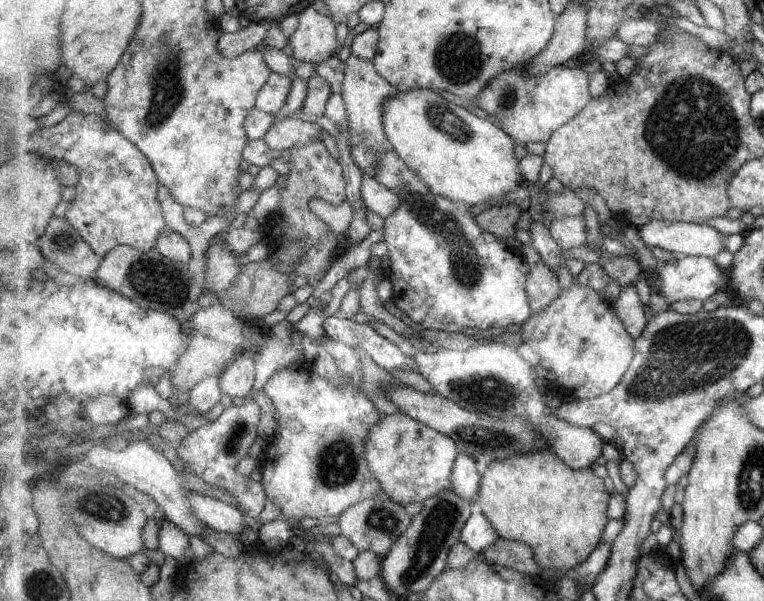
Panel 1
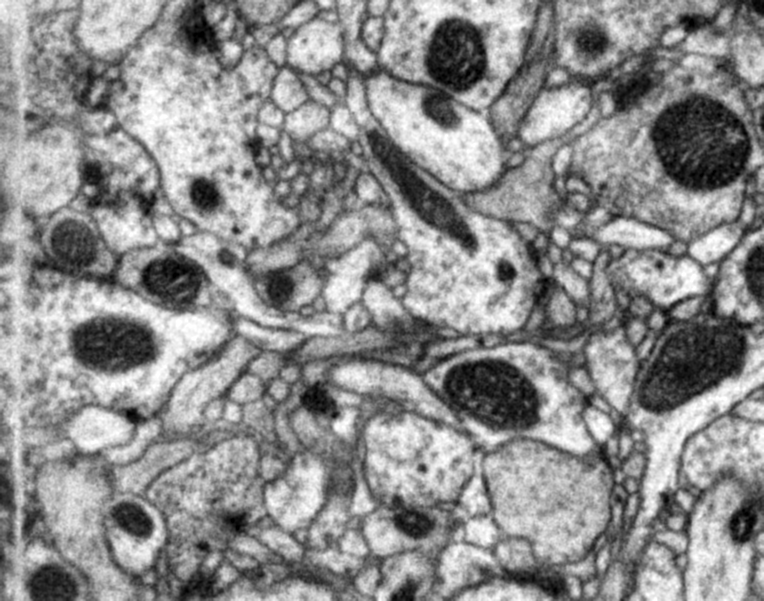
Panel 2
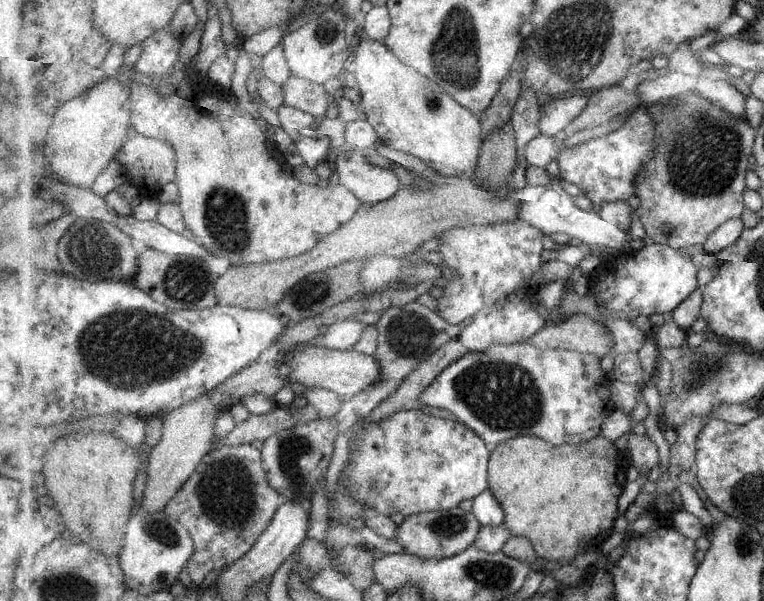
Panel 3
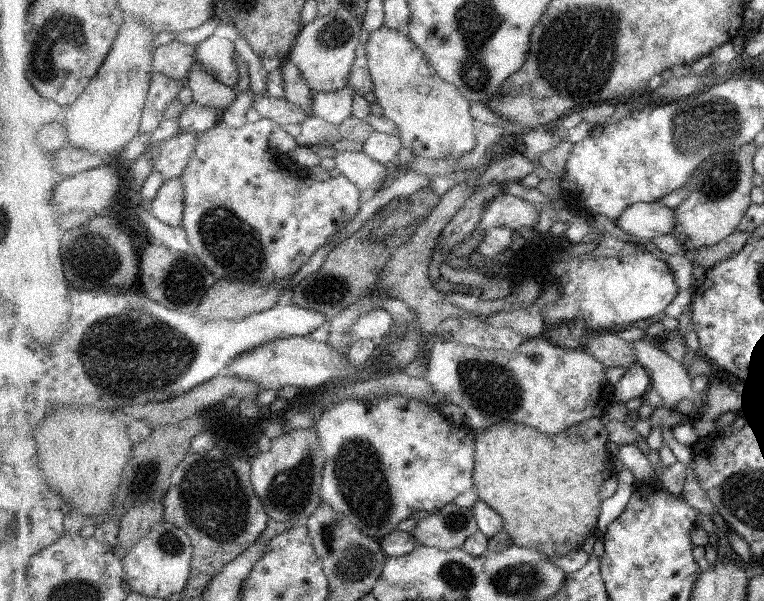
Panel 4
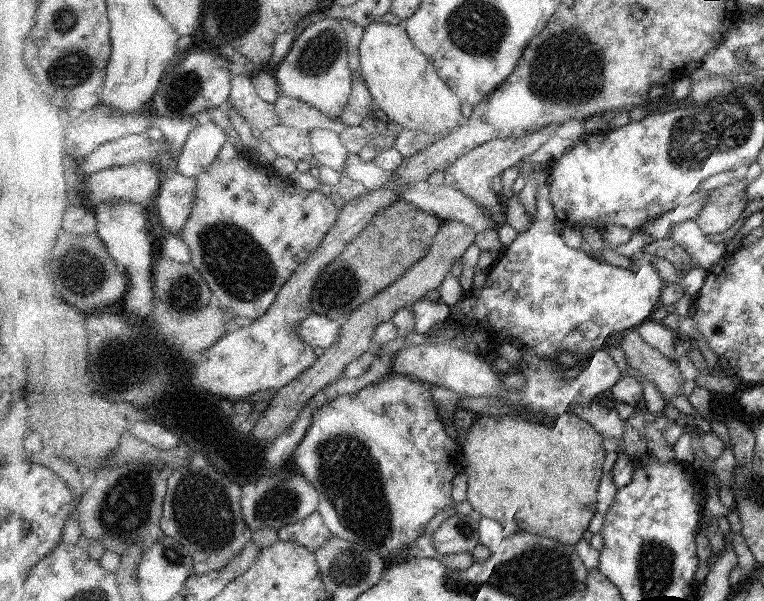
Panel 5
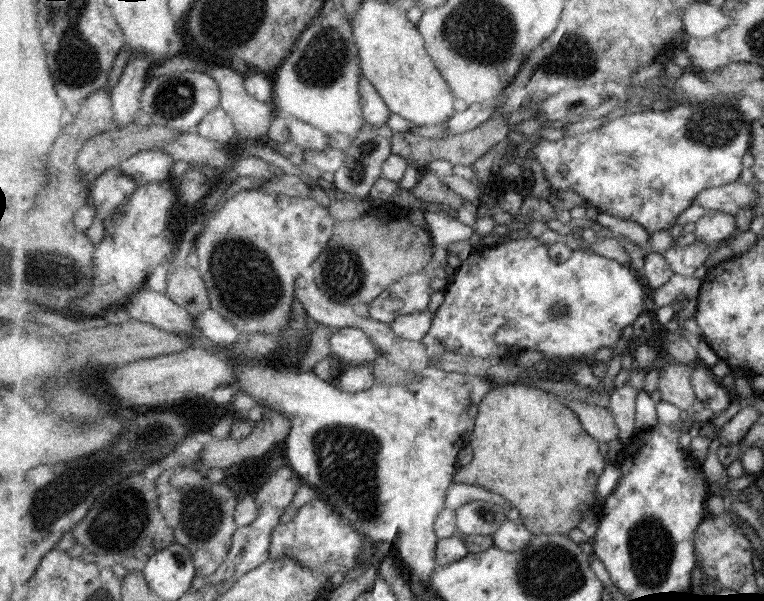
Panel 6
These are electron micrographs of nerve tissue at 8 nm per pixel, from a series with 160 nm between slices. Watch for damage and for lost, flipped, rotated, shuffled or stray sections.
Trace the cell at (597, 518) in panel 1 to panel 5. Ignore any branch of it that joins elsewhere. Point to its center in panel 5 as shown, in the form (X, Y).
(545, 464)

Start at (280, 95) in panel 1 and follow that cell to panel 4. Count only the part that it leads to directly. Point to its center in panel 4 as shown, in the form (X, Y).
(334, 107)

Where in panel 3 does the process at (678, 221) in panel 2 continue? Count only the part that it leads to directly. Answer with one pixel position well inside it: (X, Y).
(696, 181)

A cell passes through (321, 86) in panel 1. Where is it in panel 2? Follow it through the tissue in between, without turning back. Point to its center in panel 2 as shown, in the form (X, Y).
(304, 124)

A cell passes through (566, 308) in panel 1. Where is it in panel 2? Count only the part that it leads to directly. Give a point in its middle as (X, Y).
(612, 362)

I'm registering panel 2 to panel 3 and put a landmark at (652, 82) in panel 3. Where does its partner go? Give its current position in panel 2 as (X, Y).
(659, 84)

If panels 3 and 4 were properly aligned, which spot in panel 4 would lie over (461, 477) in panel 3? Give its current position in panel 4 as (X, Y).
(454, 475)

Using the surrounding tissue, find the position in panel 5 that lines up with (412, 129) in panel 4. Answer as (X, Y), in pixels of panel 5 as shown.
(408, 137)

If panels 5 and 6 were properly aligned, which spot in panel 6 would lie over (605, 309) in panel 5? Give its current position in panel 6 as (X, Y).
(612, 294)

